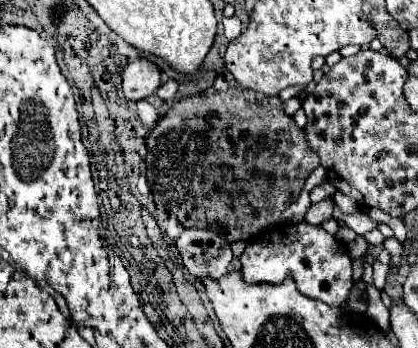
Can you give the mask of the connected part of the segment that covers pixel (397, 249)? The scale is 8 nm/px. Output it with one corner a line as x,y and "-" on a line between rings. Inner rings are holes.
388,238
388,240
384,240
384,248
392,254
392,264
398,266
400,264
400,256
402,256
402,244
396,238

